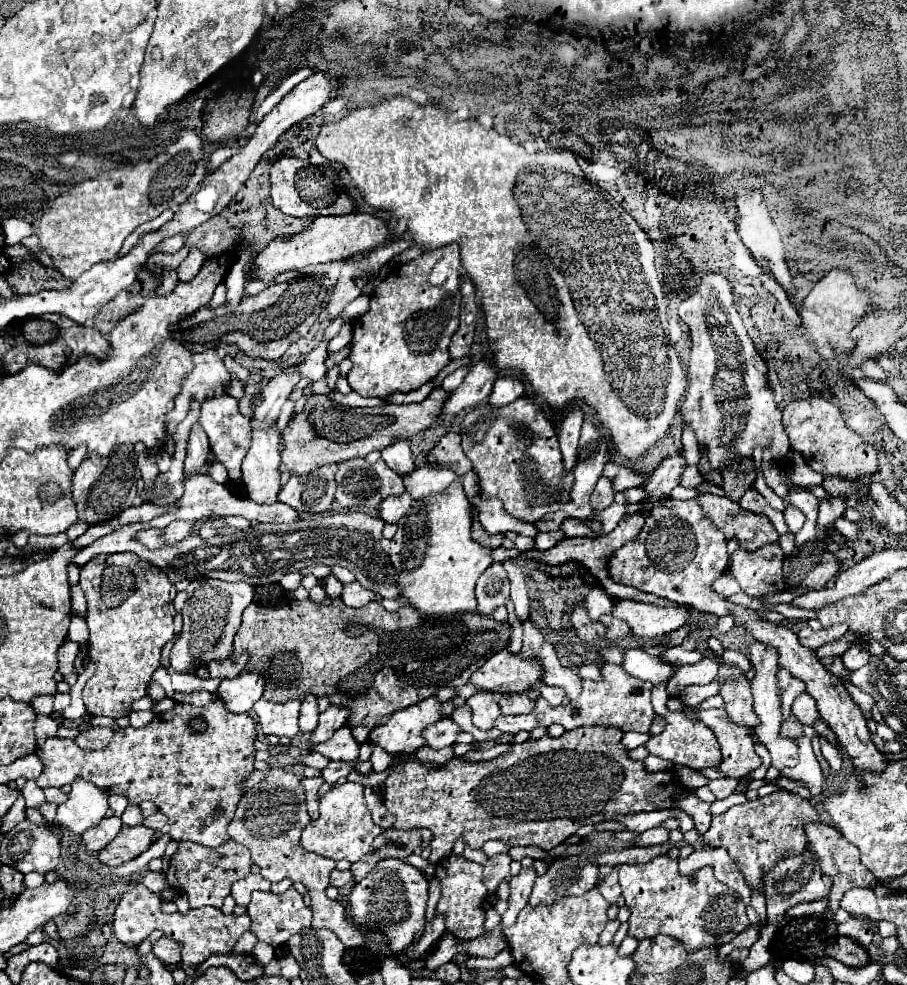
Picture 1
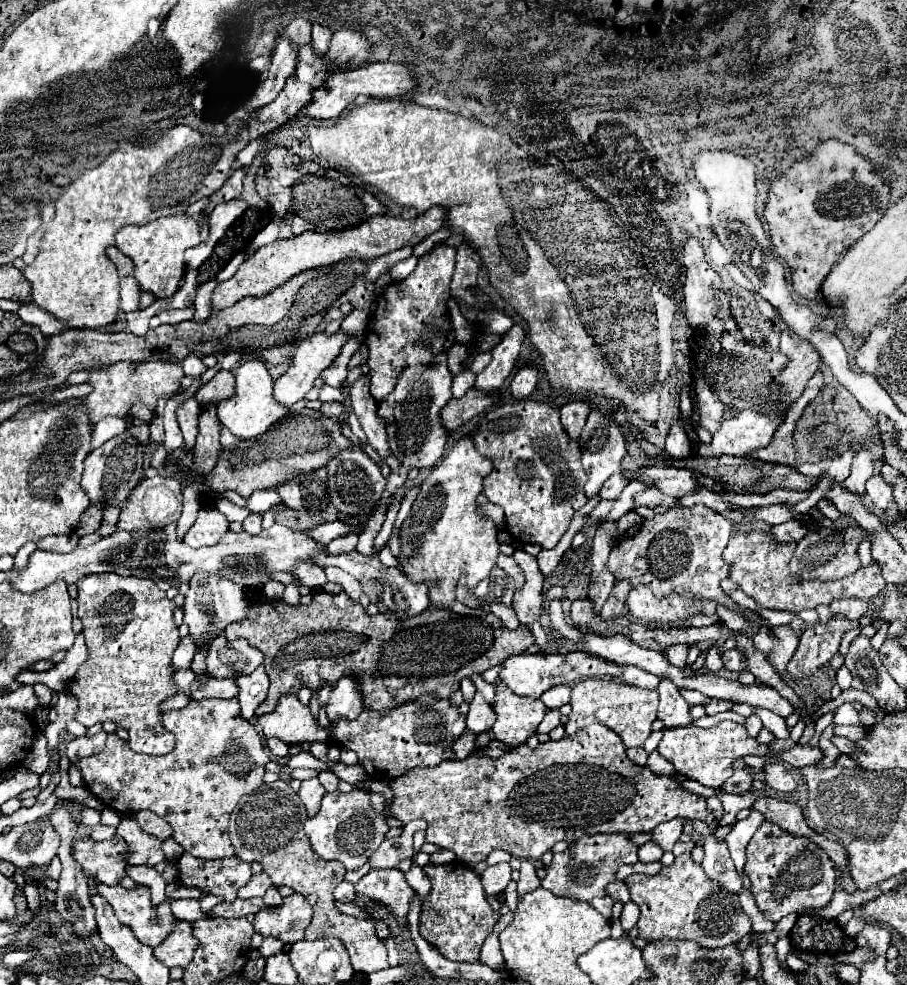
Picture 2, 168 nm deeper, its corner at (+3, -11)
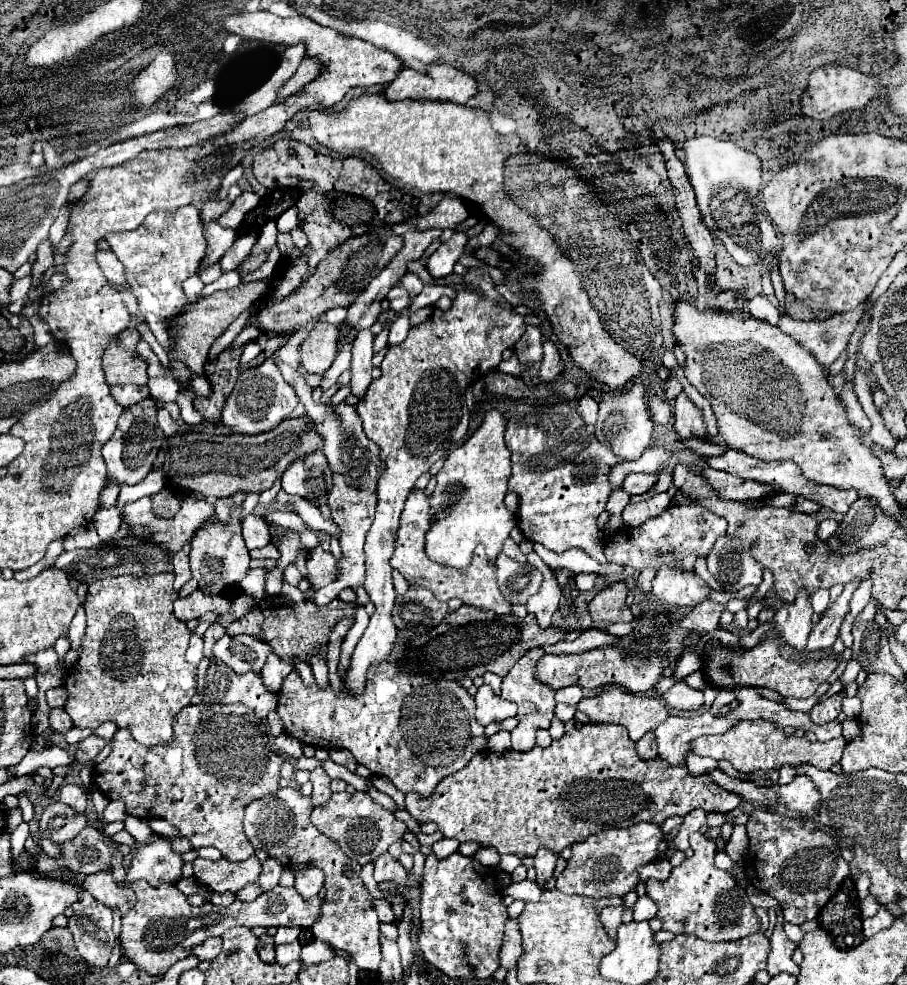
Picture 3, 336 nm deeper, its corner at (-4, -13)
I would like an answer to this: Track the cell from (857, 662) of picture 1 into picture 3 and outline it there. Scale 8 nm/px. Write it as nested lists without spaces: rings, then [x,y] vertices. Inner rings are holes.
[[[832,695],[824,701],[818,701],[810,709],[810,719],[814,725],[824,725],[824,723],[834,721],[840,711],[842,711],[842,695]]]

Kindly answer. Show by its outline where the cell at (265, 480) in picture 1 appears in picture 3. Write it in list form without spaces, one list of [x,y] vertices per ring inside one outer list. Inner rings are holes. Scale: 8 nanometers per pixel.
[[[266,359],[260,367],[252,367],[240,373],[240,379],[236,381],[234,391],[226,399],[226,405],[220,413],[220,421],[236,433],[258,435],[280,425],[296,405],[298,405],[298,397],[294,387],[282,377],[276,363],[272,359]]]

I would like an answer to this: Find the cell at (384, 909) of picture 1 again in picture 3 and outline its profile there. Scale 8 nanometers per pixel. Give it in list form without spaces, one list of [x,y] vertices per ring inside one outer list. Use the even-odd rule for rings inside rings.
[[[382,853],[380,857],[374,859],[374,879],[378,883],[406,883],[408,871],[400,865],[398,859],[394,859],[390,853]]]

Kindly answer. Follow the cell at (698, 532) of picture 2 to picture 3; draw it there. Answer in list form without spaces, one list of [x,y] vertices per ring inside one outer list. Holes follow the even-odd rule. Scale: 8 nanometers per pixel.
[[[674,503],[662,515],[652,517],[638,527],[620,527],[612,537],[604,539],[604,555],[610,563],[628,565],[628,567],[634,567],[636,571],[644,571],[646,567],[660,569],[660,565],[664,565],[664,563],[680,563],[682,567],[688,567],[688,571],[690,571],[690,569],[694,569],[696,559],[706,557],[708,551],[712,549],[714,541],[722,535],[726,535],[726,519],[724,517],[720,517],[700,505],[676,505]]]

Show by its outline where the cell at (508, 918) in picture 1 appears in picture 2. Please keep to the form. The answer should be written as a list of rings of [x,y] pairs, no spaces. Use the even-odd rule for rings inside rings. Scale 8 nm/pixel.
[[[523,861],[519,873],[521,873],[521,877],[519,877],[519,881],[517,881],[517,893],[519,893],[519,897],[523,897],[525,893],[535,891],[535,889],[539,887],[541,881],[539,881],[539,877],[537,877],[537,873],[535,873],[533,863]]]

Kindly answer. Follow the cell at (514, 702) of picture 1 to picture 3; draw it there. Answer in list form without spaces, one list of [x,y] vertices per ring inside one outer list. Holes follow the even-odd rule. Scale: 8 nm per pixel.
[[[530,649],[526,655],[522,655],[520,661],[510,669],[510,673],[502,681],[502,697],[508,701],[514,701],[518,705],[518,721],[520,725],[512,731],[512,749],[516,751],[528,751],[536,745],[536,731],[538,729],[548,729],[550,721],[554,717],[554,689],[546,683],[542,683],[536,677],[536,661],[546,655],[544,649]]]

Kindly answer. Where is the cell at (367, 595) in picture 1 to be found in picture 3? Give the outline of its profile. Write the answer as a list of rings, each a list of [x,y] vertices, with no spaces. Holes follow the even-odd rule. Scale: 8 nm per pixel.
[[[334,473],[334,487],[328,495],[328,507],[332,513],[332,519],[336,525],[340,525],[340,529],[344,531],[342,539],[340,539],[340,547],[344,551],[344,559],[338,561],[340,567],[340,575],[336,581],[332,581],[326,587],[326,593],[330,597],[338,597],[338,593],[350,585],[358,585],[364,581],[364,537],[374,521],[374,507],[376,507],[376,491],[360,491],[352,485],[348,485],[344,481],[344,477],[340,473]]]

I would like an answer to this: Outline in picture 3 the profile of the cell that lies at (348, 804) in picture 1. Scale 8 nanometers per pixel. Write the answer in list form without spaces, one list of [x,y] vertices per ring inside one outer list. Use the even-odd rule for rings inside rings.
[[[360,791],[334,793],[328,803],[314,807],[312,823],[320,831],[324,831],[324,835],[334,839],[340,845],[340,849],[346,855],[350,855],[350,859],[356,859],[360,865],[372,863],[376,855],[386,853],[388,847],[406,833],[406,825],[402,821],[398,821],[388,809],[372,801],[368,793],[360,793]]]

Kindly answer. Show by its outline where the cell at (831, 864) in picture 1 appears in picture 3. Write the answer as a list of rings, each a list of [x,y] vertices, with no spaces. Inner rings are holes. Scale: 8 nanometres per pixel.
[[[718,767],[716,769],[710,769],[708,775],[722,789],[726,789],[730,793],[736,793],[736,795],[740,795],[742,799],[746,799],[750,803],[762,803],[762,805],[768,805],[770,807],[770,799],[778,799],[777,794],[770,787],[760,787],[760,785],[754,785],[752,781],[744,781],[744,779],[738,779],[738,777],[730,777],[724,771],[720,771]]]

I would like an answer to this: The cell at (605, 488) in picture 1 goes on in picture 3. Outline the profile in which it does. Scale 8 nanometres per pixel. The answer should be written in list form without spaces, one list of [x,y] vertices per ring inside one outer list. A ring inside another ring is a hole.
[[[632,473],[624,479],[624,489],[630,495],[642,495],[646,493],[654,483],[658,481],[658,475],[654,473]]]

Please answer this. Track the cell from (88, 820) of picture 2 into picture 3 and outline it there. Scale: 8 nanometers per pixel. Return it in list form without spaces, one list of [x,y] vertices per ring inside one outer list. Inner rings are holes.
[[[116,799],[116,801],[110,801],[110,805],[106,807],[104,811],[104,821],[124,821],[126,819],[126,805],[122,799]]]

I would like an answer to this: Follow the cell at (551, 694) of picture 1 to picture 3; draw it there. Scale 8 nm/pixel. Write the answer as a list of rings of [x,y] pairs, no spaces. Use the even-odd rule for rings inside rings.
[[[570,685],[564,689],[556,691],[556,701],[558,703],[566,703],[566,705],[578,705],[578,701],[582,699],[582,689],[578,685]]]

